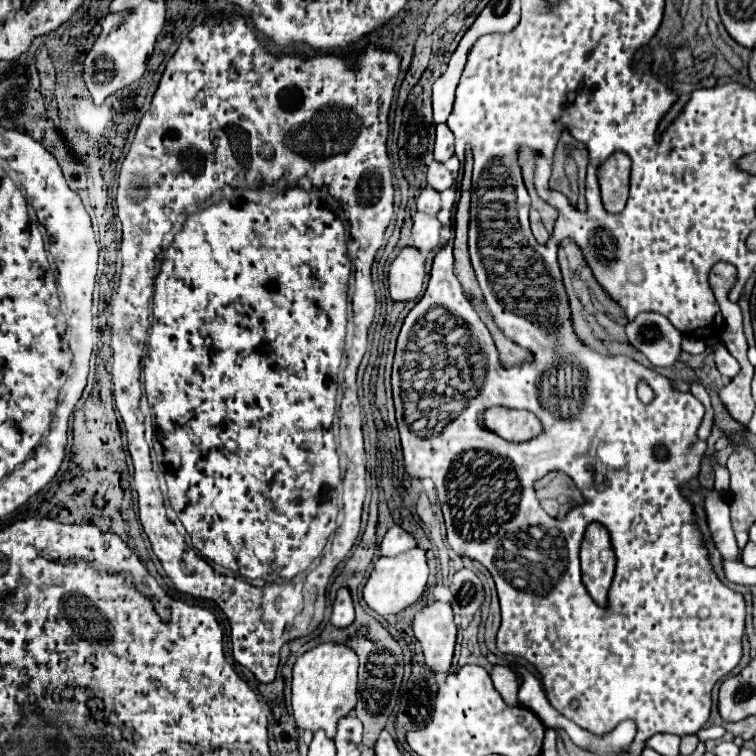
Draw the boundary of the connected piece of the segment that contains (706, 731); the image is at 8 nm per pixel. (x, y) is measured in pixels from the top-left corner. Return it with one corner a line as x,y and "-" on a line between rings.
706,726
706,728
702,728
700,732
698,732
698,738
702,740
702,742
706,742
706,740
710,740
710,738
722,738
724,736
724,728
722,726

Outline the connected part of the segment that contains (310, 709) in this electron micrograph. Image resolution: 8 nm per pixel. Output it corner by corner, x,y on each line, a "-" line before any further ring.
320,644
314,650
302,654
292,670
292,716
302,730
324,730
328,738
334,738
336,724
348,716
356,706
356,670
358,656
340,644

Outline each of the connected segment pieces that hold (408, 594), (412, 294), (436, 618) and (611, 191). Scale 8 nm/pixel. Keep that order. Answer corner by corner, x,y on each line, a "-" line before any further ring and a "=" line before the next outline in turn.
418,546
402,552
398,556
392,558
378,558
366,584
362,590
364,602
380,616
388,616
388,614
398,614
404,608
412,606
414,602
420,600
424,588
426,588
426,580
428,580
428,564
426,564
426,554
424,550
420,550
=
414,246
404,248
390,266
390,298
394,302
416,300
424,282
424,254
=
432,602
424,606
414,616
412,630
422,646
426,666
434,674
448,672
456,642
456,624
450,604
=
614,152
602,166
598,166
598,184
604,210
618,214
624,210
628,200
630,182
630,158
624,152

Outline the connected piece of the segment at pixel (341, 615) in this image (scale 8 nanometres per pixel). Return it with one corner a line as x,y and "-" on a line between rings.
340,588
338,590
336,602
332,606
332,618
330,618
330,622
336,628
348,628
354,622
354,604
352,604
348,588

